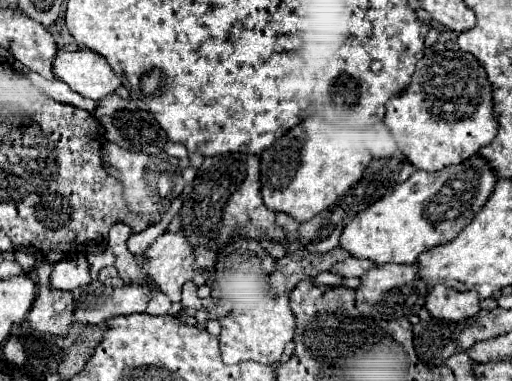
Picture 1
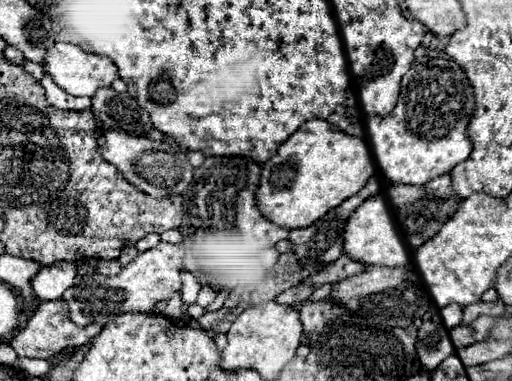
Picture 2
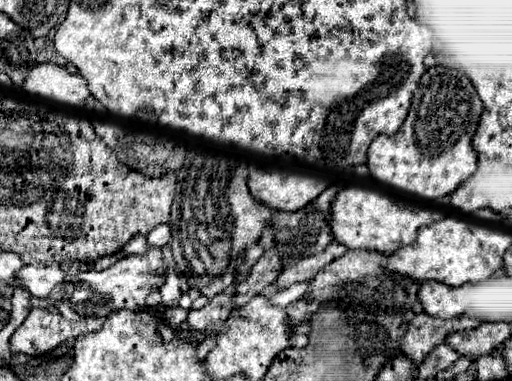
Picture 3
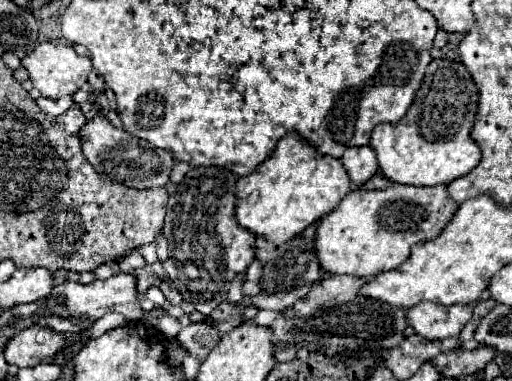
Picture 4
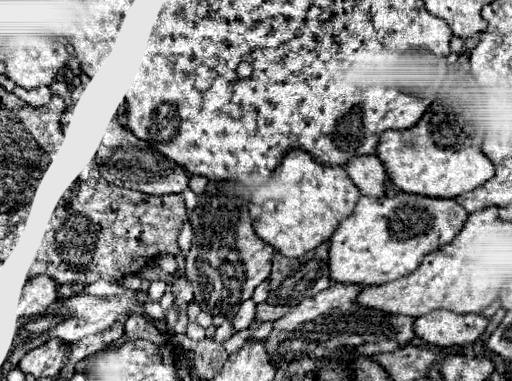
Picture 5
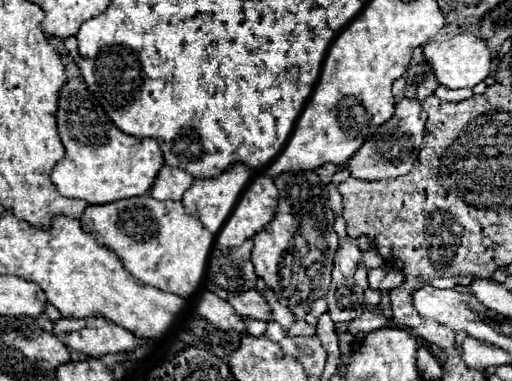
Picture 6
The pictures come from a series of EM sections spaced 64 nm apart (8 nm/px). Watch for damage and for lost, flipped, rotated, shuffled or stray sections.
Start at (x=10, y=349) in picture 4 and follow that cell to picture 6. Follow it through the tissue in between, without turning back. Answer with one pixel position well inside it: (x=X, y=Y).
(x=475, y=354)

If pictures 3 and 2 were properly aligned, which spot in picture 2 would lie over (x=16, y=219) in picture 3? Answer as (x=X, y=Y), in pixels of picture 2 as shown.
(x=19, y=223)

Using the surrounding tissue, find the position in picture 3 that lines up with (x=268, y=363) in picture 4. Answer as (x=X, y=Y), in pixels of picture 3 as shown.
(x=272, y=351)

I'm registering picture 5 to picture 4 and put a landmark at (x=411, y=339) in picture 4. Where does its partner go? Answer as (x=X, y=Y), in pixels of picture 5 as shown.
(x=423, y=344)

